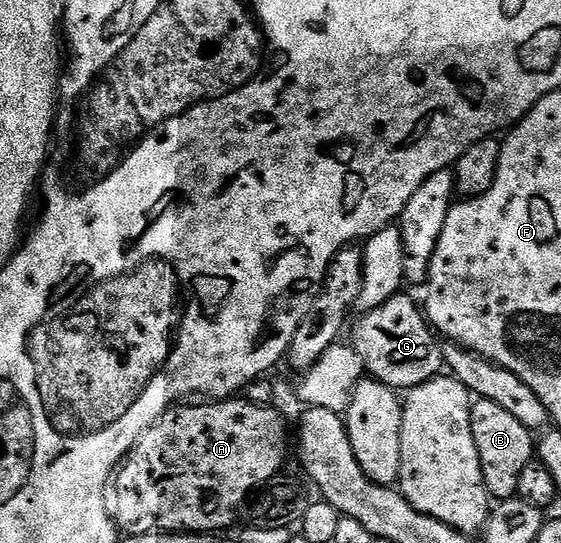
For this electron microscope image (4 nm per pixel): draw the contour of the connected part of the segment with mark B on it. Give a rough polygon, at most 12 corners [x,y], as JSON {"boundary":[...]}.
{"boundary":[[494,401],[470,425],[489,496],[513,498],[533,432]]}

